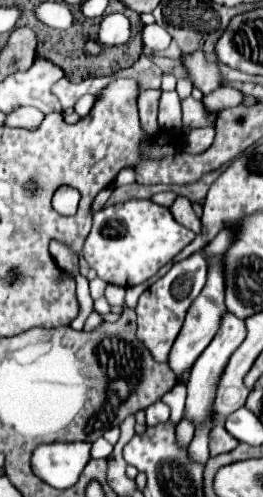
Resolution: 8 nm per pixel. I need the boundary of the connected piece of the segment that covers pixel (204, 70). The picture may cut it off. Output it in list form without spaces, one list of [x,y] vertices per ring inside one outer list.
[[[194,52],[190,56],[184,56],[186,68],[190,72],[190,80],[196,88],[200,88],[204,94],[210,94],[212,90],[220,88],[222,76],[218,72],[216,62],[210,62],[202,52]]]

